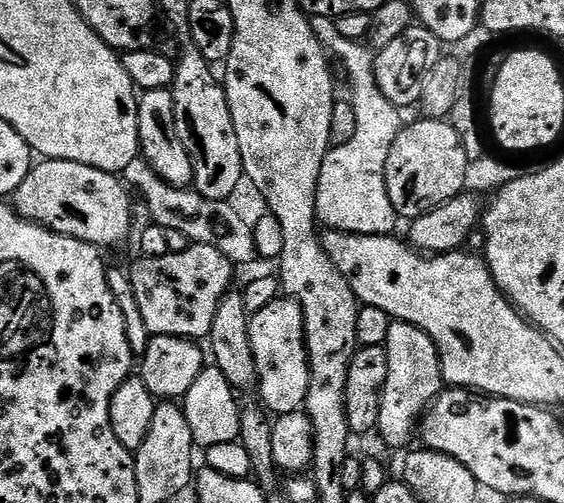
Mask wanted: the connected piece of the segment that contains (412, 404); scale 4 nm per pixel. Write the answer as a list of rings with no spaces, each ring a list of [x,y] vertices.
[[[391,320],[384,347],[387,354],[387,380],[379,398],[376,432],[382,435],[388,447],[402,448],[413,436],[415,439],[416,429],[426,415],[426,409],[444,390],[442,363],[432,338],[428,338],[420,326],[412,326],[412,322]]]

